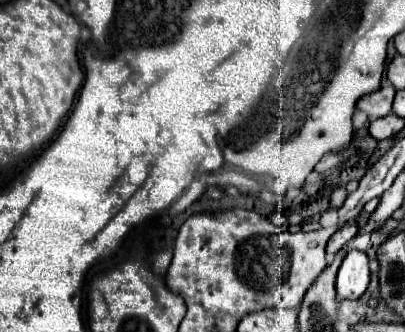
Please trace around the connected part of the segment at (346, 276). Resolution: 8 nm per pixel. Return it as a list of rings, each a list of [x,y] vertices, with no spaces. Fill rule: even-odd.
[[[348,251],[336,279],[336,291],[340,299],[358,299],[370,283],[368,257],[362,251]]]

